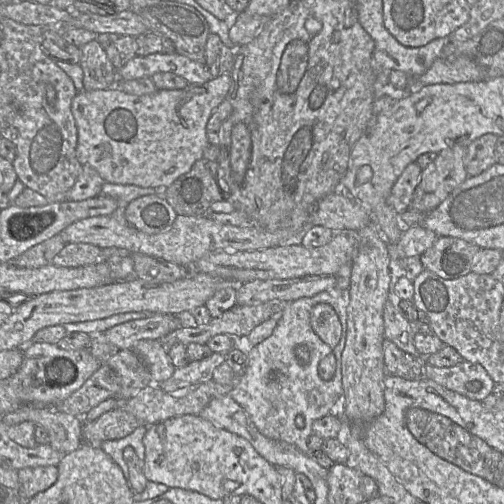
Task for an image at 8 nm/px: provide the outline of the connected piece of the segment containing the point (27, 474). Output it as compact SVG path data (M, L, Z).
M57 466L22 468L18 471L19 495L24 502L47 490L57 480Z

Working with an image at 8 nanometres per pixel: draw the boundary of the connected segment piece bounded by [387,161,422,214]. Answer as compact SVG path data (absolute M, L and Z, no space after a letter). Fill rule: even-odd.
M416 161L411 162L404 168L393 185L387 203L398 214L404 213L409 209L413 193L420 181L421 172L422 168Z

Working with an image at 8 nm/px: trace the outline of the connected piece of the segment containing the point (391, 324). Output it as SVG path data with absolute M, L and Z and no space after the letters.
M390 291L383 310L385 338L404 352L421 359L413 342L414 333L400 310L399 301Z

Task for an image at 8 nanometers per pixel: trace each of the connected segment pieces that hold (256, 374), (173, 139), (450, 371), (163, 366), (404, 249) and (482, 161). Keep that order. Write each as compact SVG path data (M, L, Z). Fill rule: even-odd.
M336 286L314 296L289 302L281 312L273 333L261 343L247 348L246 371L230 391L230 396L245 409L265 437L292 444L301 452L314 456L308 446L308 438L313 433L312 424L319 418L335 413L344 396L341 358L347 335L347 305L347 291ZM319 303L333 307L341 322L341 338L335 347L323 342L312 329L310 313ZM298 345L308 347L310 359L307 363L297 360L295 348ZM330 354L336 358L336 372L332 380L325 381L319 376L318 367L320 361ZM298 415L305 419L303 428L296 426L295 419Z
M230 74L181 90L157 90L147 95L127 94L116 86L105 90L78 92L71 104L77 128L76 158L81 166L97 171L108 184L133 185L164 190L188 173L208 148L207 124L214 110L227 98L232 85Z
M466 360L447 368L436 367L426 361L424 378L477 401L488 397L494 387L494 381L483 366Z
M140 340L132 350L148 367L154 384L159 384L173 375L176 368L160 340Z
M421 224L403 226L403 232L397 243L388 243L389 256L395 265L397 261L420 257L432 247L438 235Z
M486 133L467 146L464 165L468 177L477 176L497 163L497 138L493 133Z

